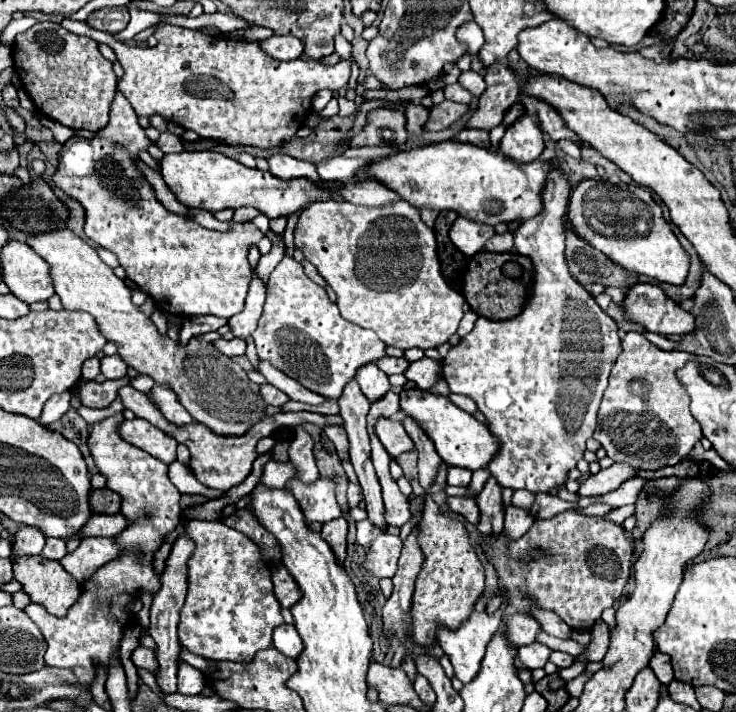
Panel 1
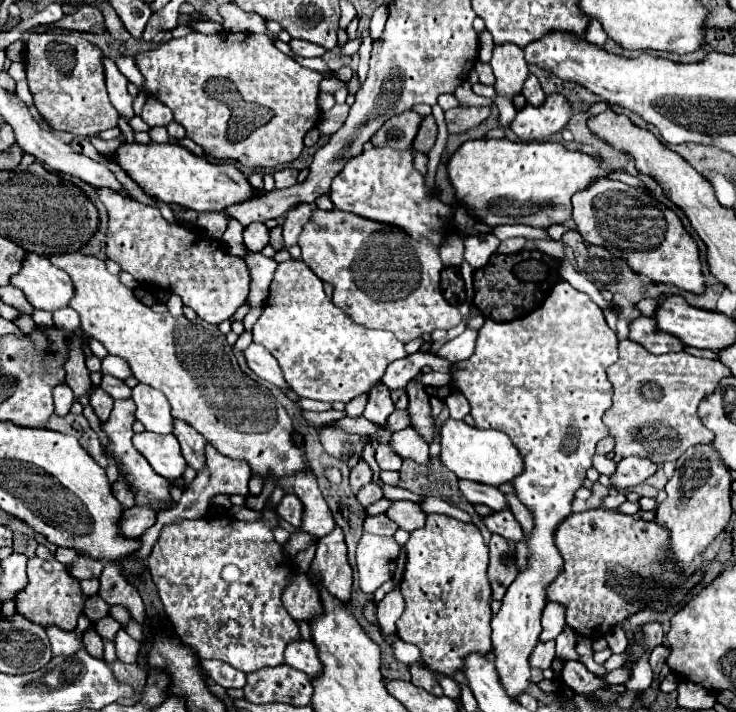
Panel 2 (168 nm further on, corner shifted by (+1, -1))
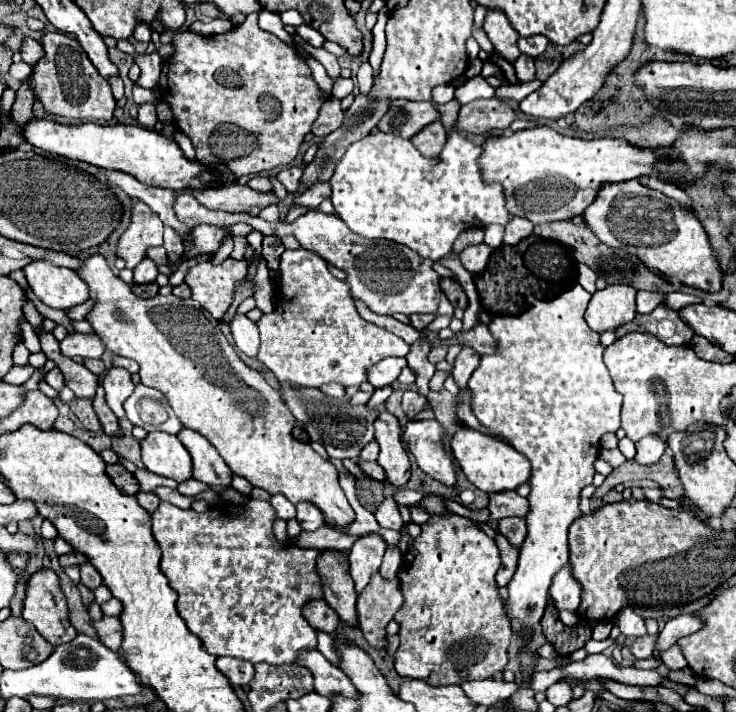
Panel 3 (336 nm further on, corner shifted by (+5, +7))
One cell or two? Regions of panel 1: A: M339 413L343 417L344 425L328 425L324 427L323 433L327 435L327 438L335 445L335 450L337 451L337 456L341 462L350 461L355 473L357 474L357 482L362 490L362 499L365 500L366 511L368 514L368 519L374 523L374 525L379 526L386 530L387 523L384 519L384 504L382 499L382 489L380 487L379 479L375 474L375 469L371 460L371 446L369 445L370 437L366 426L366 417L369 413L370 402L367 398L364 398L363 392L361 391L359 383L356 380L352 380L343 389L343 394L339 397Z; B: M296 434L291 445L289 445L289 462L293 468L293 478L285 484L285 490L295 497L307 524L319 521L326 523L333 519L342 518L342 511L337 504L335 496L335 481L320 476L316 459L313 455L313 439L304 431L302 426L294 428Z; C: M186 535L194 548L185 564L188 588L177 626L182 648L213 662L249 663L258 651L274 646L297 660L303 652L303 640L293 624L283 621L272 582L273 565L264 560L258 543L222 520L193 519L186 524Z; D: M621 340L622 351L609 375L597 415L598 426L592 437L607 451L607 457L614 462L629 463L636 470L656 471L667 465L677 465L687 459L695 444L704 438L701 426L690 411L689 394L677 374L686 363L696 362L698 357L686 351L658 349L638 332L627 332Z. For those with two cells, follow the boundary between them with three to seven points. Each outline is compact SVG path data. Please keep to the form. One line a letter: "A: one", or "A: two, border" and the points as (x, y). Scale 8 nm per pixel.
A: two, border (344, 425), (348, 441), (348, 458), (350, 460)
B: two, border (320, 476), (316, 481), (309, 483), (302, 482), (293, 477)
C: two, border (284, 623), (279, 624), (272, 631), (271, 642), (273, 645)
D: one

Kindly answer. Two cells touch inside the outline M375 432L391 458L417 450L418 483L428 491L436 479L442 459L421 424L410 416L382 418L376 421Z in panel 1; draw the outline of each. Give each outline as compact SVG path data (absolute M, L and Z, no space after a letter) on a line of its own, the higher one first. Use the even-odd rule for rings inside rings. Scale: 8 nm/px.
M403 416L401 420L418 452L418 483L428 491L436 479L442 459L435 450L433 440L425 434L425 430L417 420L410 416Z
M401 418L379 419L376 421L375 432L391 458L415 450L415 445L405 431Z

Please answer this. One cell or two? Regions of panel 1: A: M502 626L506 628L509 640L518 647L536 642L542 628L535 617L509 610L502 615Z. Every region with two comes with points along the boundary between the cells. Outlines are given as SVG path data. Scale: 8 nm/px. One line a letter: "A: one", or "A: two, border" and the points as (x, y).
A: one

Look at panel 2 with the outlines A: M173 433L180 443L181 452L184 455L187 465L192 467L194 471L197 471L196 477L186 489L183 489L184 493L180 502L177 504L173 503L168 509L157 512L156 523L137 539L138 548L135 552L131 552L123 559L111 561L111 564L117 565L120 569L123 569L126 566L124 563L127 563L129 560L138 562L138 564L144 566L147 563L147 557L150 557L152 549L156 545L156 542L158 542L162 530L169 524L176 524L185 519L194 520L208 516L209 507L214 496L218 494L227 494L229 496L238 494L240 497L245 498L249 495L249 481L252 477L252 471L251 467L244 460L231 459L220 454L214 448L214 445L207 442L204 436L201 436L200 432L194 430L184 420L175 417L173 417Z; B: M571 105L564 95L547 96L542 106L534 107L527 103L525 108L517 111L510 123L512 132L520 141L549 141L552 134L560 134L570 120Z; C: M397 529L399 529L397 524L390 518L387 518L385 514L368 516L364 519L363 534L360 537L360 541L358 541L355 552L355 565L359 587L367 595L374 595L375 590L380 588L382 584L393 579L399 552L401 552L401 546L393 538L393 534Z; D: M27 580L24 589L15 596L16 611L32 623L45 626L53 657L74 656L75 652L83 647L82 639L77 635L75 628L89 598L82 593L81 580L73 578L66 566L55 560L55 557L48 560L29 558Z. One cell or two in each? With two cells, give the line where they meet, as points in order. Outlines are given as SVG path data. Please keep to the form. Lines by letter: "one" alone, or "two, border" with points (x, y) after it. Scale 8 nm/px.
A: two, border (206, 440), (204, 444), (204, 465), (197, 471)
B: one
C: two, border (363, 533), (368, 532), (392, 537)
D: two, border (45, 627), (48, 624), (53, 624), (66, 630), (74, 630)

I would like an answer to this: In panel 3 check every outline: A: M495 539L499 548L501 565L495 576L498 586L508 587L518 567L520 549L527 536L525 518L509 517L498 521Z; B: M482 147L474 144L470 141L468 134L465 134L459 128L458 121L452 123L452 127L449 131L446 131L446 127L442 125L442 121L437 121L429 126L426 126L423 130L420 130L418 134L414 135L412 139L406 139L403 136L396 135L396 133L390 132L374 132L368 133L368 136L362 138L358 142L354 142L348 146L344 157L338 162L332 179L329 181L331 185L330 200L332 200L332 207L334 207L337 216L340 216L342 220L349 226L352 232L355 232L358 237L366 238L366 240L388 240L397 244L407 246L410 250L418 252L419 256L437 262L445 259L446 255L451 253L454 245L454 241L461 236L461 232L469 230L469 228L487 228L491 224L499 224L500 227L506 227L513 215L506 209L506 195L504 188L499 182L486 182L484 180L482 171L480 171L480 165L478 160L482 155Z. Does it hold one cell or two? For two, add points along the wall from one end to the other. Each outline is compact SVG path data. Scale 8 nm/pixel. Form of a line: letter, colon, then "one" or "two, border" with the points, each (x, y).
A: two, border (498, 532), (508, 540), (518, 548)
B: two, border (447, 131), (443, 147), (437, 155), (432, 157), (425, 156), (411, 143), (411, 139)

